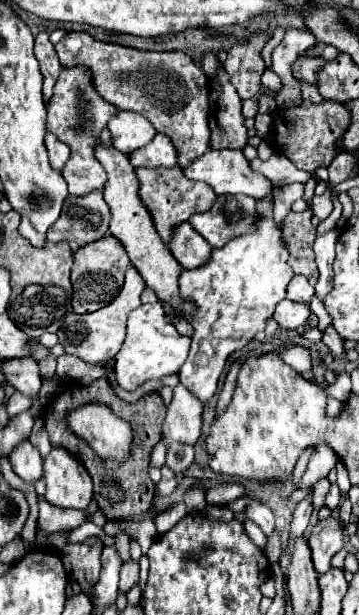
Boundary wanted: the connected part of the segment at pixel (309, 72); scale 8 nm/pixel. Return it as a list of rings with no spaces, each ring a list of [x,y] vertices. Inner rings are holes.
[[[306,53],[300,55],[300,59],[296,63],[292,63],[292,73],[298,81],[304,83],[312,83],[316,85],[316,75],[320,71],[320,67],[324,67],[324,59],[316,59],[316,57],[308,57]]]

